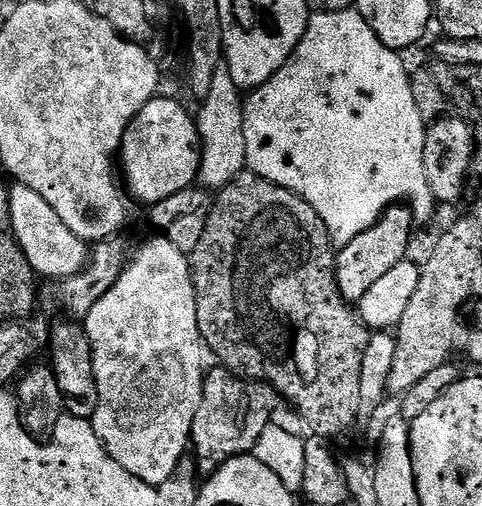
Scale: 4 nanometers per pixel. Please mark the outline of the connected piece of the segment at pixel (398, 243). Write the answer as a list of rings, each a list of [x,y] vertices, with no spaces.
[[[408,206],[391,207],[383,213],[375,226],[371,226],[363,234],[359,234],[359,238],[355,238],[351,243],[344,245],[336,253],[337,285],[346,304],[350,306],[360,305],[363,294],[367,294],[367,290],[371,290],[371,286],[375,286],[375,282],[380,282],[400,260],[404,260],[410,255],[409,239],[413,236],[413,224],[415,225],[415,217],[412,208]]]

